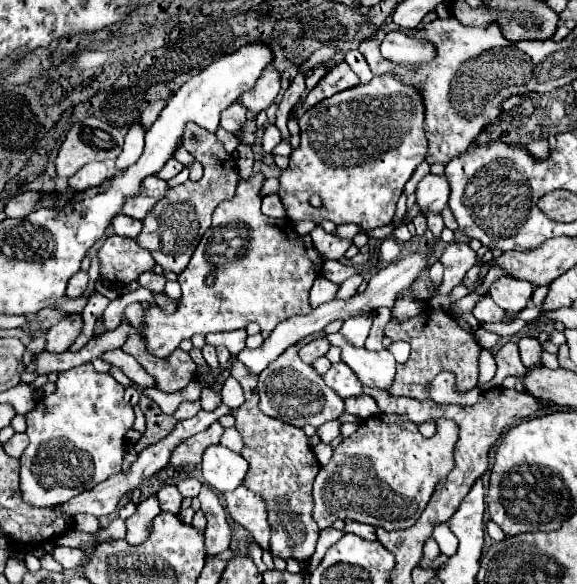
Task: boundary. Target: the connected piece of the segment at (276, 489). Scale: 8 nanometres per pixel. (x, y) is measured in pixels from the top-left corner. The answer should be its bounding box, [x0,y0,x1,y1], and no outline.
[231,362,321,561]

